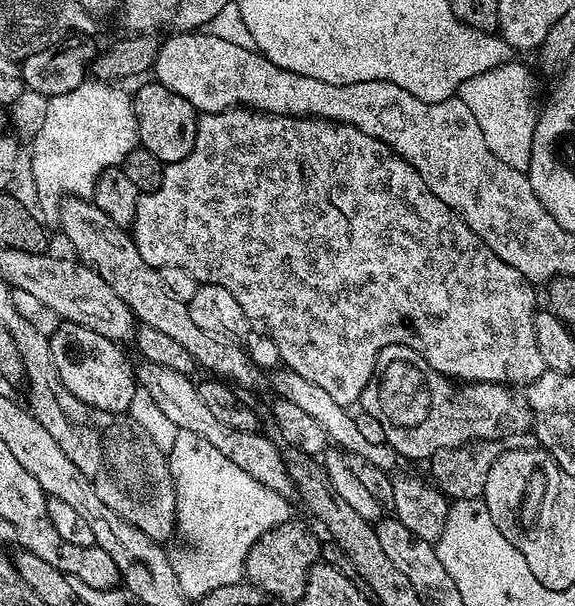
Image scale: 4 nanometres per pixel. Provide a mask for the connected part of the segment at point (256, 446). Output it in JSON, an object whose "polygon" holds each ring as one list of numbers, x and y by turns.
{"polygon":[[143,361,136,370,136,382,139,387,151,393,152,400,160,409,172,419,172,424,184,432,196,432,200,440,208,440,216,452,220,452,227,460,232,460,236,468,244,468,252,480,260,480,266,488,272,488,272,492,280,492,284,497,293,499,296,494,294,481,291,480,286,467,283,451,278,451,277,446,262,432,240,432,240,428,231,428,216,420,216,415,204,405,204,399,198,391,198,382,189,374,172,372,172,368,164,368,161,364]]}

